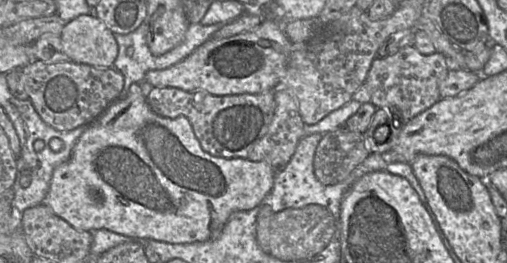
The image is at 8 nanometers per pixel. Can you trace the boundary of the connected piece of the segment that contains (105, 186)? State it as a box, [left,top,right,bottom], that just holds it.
[44,82,276,244]

